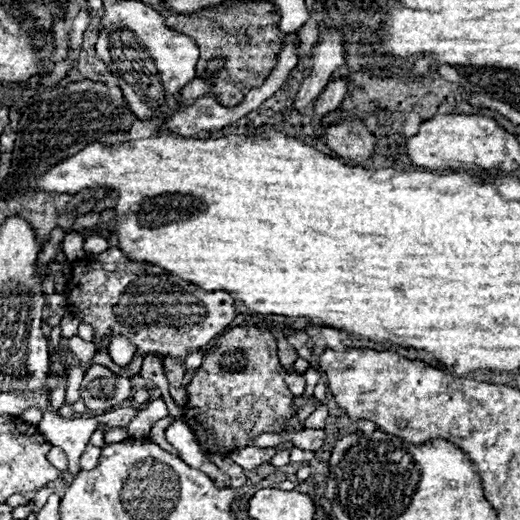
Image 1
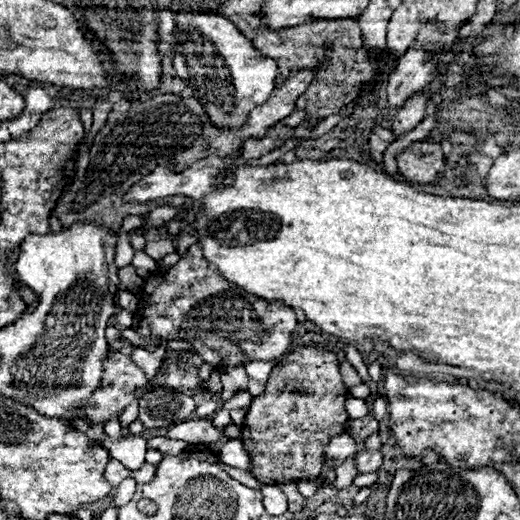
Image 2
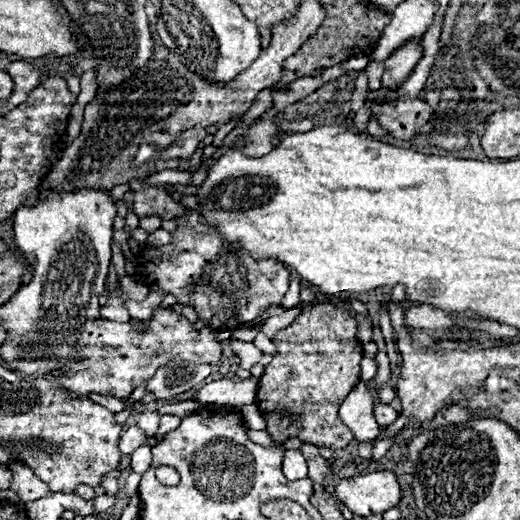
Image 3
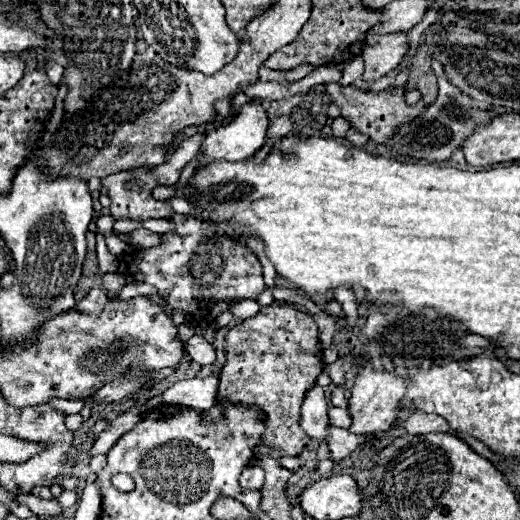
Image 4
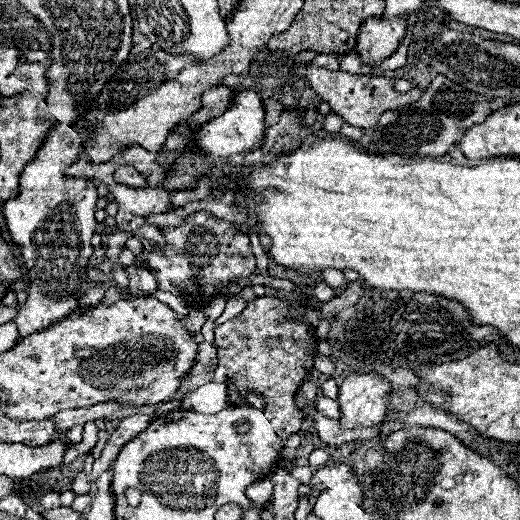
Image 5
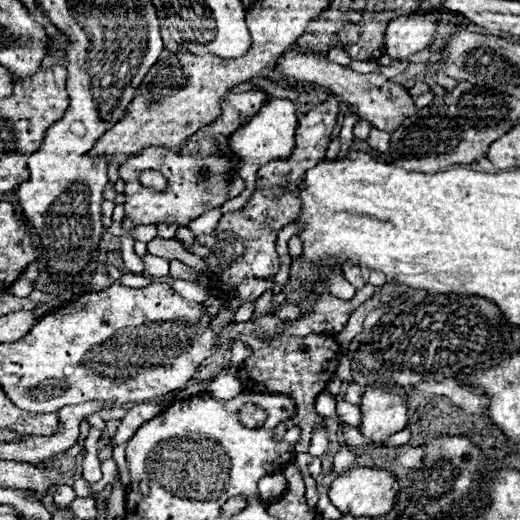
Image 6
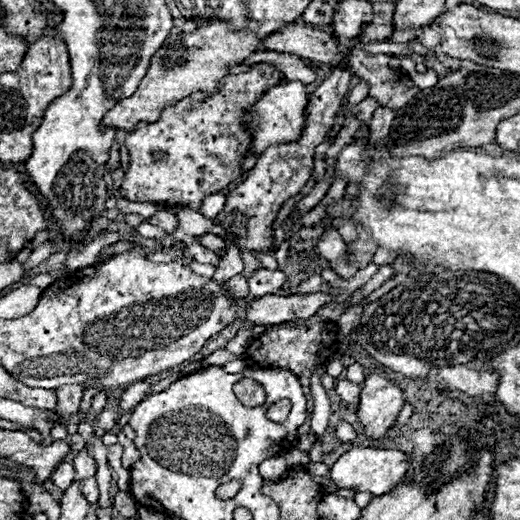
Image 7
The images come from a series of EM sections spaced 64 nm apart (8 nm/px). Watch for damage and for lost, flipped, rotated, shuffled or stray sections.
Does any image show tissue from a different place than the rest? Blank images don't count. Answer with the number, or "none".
none

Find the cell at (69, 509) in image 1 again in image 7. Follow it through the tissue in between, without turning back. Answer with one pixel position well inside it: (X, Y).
(194, 437)

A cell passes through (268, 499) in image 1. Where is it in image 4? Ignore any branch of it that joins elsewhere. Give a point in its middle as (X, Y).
(338, 497)

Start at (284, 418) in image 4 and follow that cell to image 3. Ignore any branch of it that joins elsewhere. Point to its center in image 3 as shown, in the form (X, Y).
(318, 363)

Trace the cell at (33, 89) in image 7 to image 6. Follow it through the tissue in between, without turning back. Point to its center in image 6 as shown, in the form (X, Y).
(6, 133)

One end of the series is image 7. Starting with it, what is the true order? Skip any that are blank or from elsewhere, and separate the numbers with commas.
7, 6, 5, 4, 3, 2, 1

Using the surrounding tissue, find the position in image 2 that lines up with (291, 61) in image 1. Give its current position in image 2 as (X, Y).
(368, 87)

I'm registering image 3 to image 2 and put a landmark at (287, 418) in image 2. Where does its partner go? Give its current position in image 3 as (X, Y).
(300, 379)

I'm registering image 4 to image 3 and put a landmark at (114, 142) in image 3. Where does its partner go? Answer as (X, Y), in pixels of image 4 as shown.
(93, 139)

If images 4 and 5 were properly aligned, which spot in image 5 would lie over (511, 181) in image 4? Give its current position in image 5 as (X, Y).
(504, 173)

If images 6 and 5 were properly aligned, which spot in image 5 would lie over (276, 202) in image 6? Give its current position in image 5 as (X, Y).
(252, 197)

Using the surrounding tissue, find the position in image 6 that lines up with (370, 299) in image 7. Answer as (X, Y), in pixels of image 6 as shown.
(368, 319)

